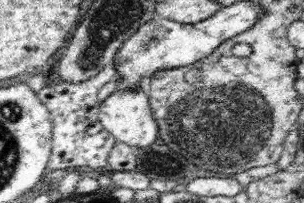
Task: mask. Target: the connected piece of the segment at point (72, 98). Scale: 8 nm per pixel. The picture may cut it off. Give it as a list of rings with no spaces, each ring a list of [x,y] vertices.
[[[108,63],[100,74],[86,81],[60,81],[55,85],[44,86],[37,96],[49,109],[53,121],[52,149],[49,164],[44,173],[58,169],[90,169],[105,171],[108,155],[114,147],[115,137],[101,124],[99,118],[98,91],[108,81],[118,77],[118,65]]]

